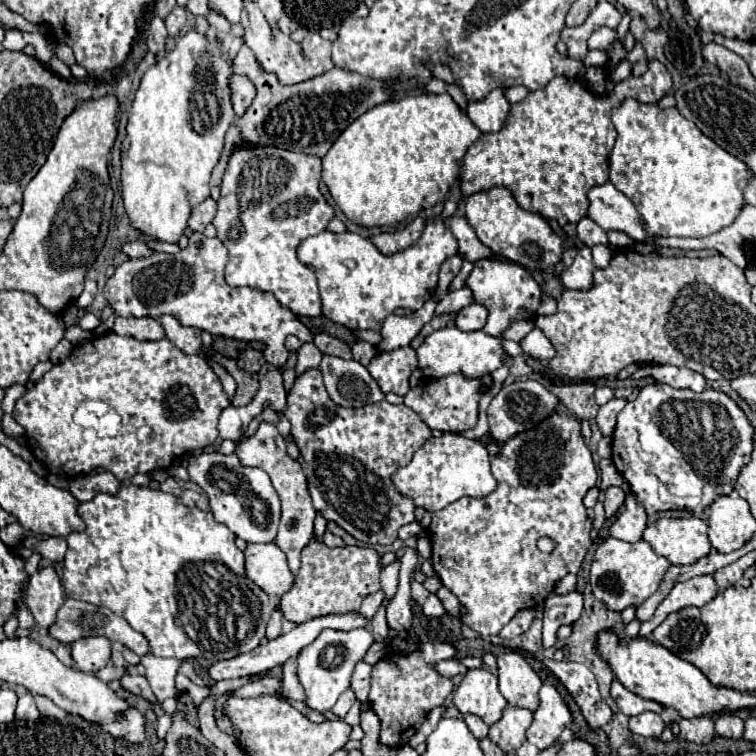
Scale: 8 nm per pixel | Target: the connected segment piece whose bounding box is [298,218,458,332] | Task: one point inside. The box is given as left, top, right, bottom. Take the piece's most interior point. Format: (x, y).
(360, 286)

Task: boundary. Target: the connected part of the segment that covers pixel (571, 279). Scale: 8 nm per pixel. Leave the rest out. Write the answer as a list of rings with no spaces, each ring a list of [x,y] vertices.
[[[584,246],[574,256],[572,266],[568,266],[564,272],[560,272],[558,278],[566,290],[570,290],[570,288],[572,290],[588,290],[592,286],[592,270],[594,270],[594,262],[592,262],[590,248]]]

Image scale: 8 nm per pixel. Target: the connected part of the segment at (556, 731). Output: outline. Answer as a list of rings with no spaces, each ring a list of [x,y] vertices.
[[[544,684],[540,688],[540,704],[534,712],[534,722],[528,728],[528,742],[538,750],[546,750],[560,738],[560,732],[570,724],[570,720],[570,710],[558,690],[552,684]]]

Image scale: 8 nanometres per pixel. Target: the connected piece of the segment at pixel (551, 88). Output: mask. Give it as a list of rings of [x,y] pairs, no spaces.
[[[648,60],[648,70],[642,76],[630,76],[616,82],[612,92],[598,96],[582,78],[570,80],[568,76],[556,76],[548,86],[530,92],[522,102],[512,104],[508,118],[500,132],[482,134],[466,152],[462,164],[462,194],[470,196],[492,186],[508,188],[520,208],[540,214],[546,220],[556,220],[560,226],[578,224],[588,216],[588,190],[608,182],[608,158],[616,142],[616,128],[612,124],[612,108],[620,106],[626,98],[634,98],[642,104],[658,104],[660,98],[672,90],[672,74],[658,60]]]

